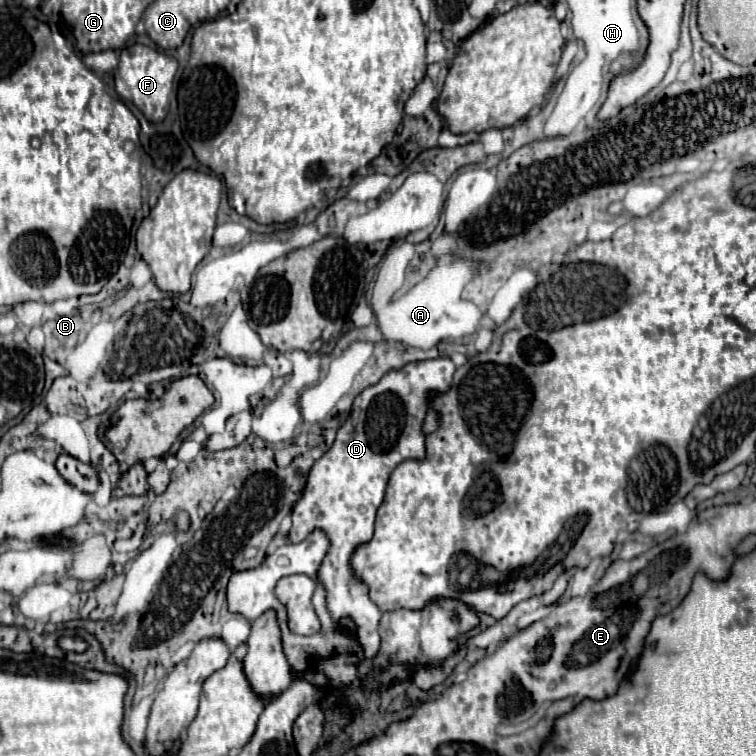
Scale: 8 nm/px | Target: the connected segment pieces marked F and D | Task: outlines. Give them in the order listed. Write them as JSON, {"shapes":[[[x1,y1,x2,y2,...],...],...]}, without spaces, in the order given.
{"shapes":[[[135,43,121,51,117,77,115,77,117,79,115,89,117,89,119,97,123,97,125,101,131,101,137,109,143,111,143,115,149,121,157,123,157,121,163,121,167,115,169,93,171,93,175,71,177,71,177,59,173,59,161,51,155,51,151,47,145,47,141,43]],[[449,357,417,361,417,363,405,365,403,369,389,371,379,383,375,383,375,385,367,387,363,393,359,393,353,401,349,419,337,431,337,437,335,437,331,449,321,459,315,461,315,465,307,477,305,491,303,491,301,499,297,501,297,505,293,507,293,527,289,531,291,541,303,541,303,537,307,537,315,529,321,529,329,537,331,545,329,545,329,551,319,567,317,581,321,581,327,591,327,609,329,609,331,617,335,621,339,621,341,617,349,615,357,623,357,639,359,639,359,643,363,647,363,655,367,659,375,657,375,653,379,651,377,625,379,625,383,611,369,599,367,585,353,575,349,559,351,559,351,553,355,551,355,547,359,547,361,543,367,543,373,537,373,521,375,521,375,513,377,513,375,507,379,507,385,497,385,487,387,487,391,471,401,461,425,457,425,433,421,431,421,425,423,425,425,413,429,409,431,395,449,391,453,373,455,373,455,365]]]}

